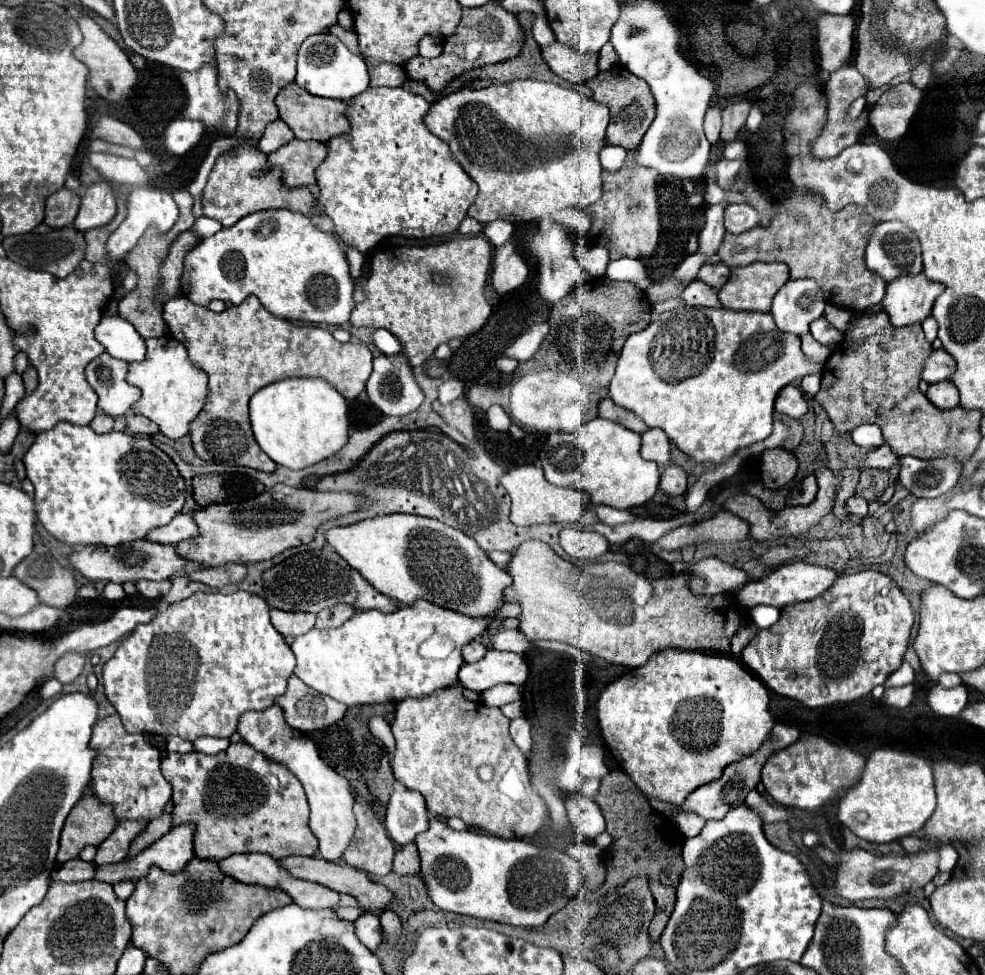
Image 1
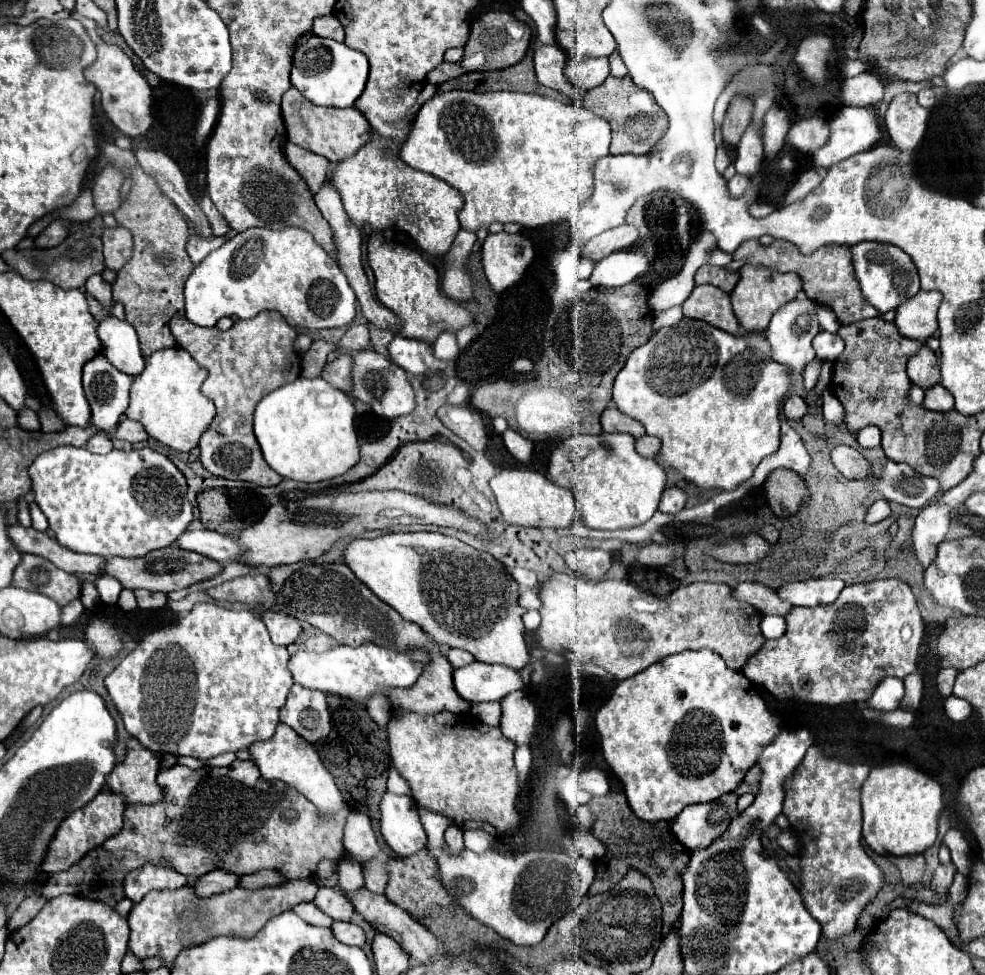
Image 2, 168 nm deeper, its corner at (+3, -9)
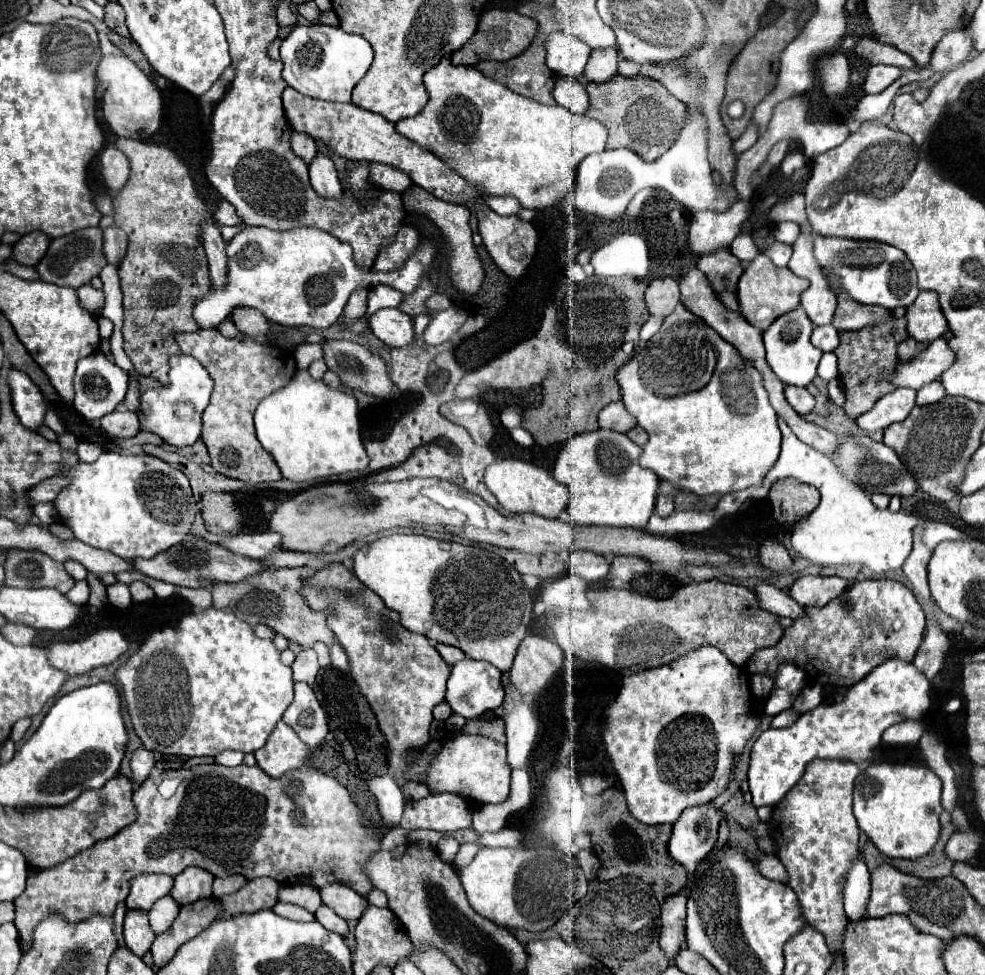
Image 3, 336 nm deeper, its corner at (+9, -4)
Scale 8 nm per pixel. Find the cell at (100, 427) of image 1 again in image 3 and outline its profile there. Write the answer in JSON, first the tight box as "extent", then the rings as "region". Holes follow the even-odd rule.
{"extent":[76,441,102,463],"region":[[[80,441],[80,443],[78,443],[76,453],[78,453],[78,459],[80,459],[82,463],[94,463],[94,461],[100,457],[102,447],[100,447],[100,445],[96,445],[96,443]]]}

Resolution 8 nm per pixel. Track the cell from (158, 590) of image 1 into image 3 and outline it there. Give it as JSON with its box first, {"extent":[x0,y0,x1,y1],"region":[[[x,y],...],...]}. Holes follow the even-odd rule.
{"extent":[130,581,154,603],"region":[[[142,581],[130,583],[130,593],[132,593],[132,599],[138,601],[138,603],[144,603],[144,601],[154,599],[154,591],[146,583],[142,583]]]}

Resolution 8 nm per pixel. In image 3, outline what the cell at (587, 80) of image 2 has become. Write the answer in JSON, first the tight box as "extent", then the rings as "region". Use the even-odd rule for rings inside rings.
{"extent":[584,47,618,83],"region":[[[618,47],[594,49],[584,69],[584,79],[594,83],[606,83],[614,75],[618,75],[616,65],[618,65]]]}

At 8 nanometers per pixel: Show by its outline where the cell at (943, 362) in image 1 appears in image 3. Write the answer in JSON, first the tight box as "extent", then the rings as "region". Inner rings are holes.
{"extent":[898,337,926,361],"region":[[[908,337],[906,341],[902,341],[902,343],[898,345],[898,357],[900,357],[902,361],[908,361],[908,359],[914,357],[918,351],[924,351],[924,347],[926,347],[926,343],[918,343],[918,341],[914,341],[912,337]]]}

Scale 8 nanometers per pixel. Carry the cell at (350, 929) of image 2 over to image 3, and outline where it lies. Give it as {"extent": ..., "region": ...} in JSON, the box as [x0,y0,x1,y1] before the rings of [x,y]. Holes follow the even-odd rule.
{"extent":[314,905,348,937],"region":[[[320,905],[314,915],[316,915],[316,921],[320,921],[328,931],[336,931],[336,933],[342,935],[342,937],[348,935],[348,925],[346,925],[346,921],[344,921],[340,915],[336,915],[330,907]]]}

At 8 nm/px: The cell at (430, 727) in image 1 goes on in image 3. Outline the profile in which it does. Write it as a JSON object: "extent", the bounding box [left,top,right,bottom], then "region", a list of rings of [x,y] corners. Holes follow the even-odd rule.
{"extent":[424,733,510,805],"region":[[[456,733],[446,737],[444,747],[434,757],[428,777],[424,781],[430,785],[432,793],[452,791],[464,795],[470,803],[486,805],[486,803],[502,803],[510,793],[510,767],[506,763],[506,745],[500,745],[482,735],[460,735]]]}

